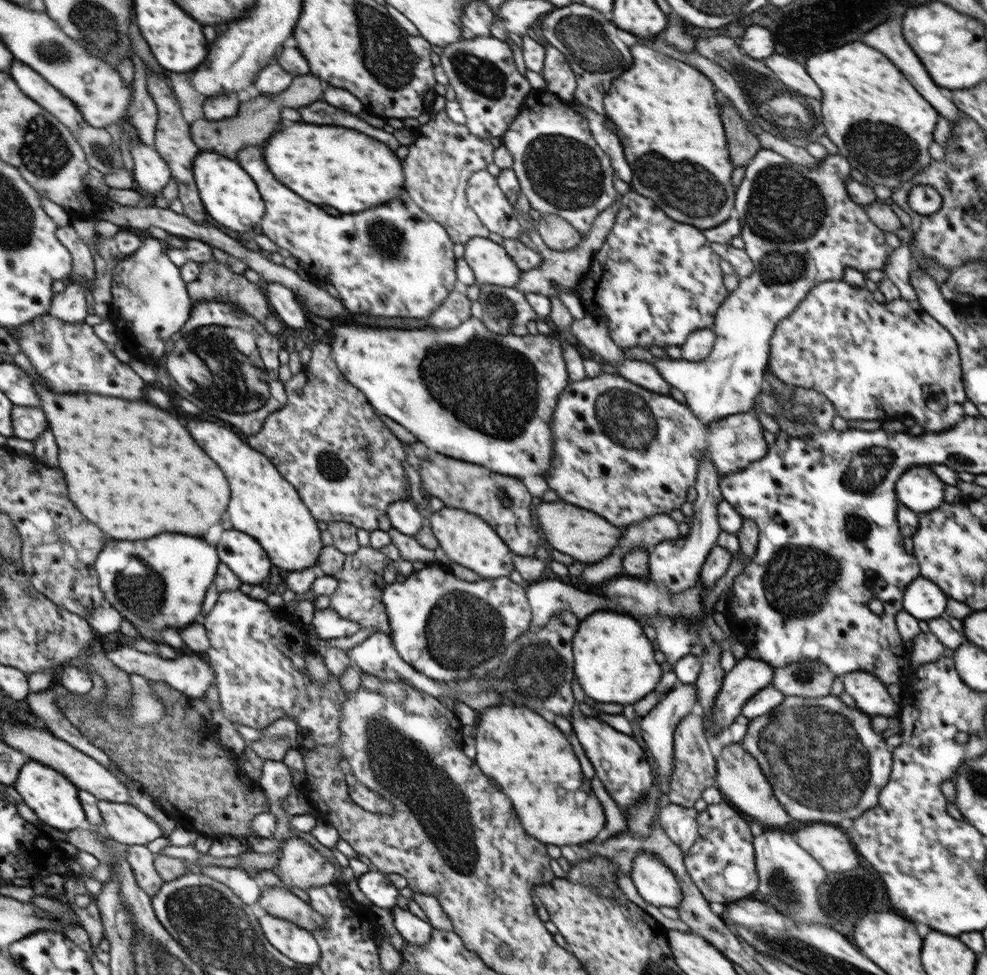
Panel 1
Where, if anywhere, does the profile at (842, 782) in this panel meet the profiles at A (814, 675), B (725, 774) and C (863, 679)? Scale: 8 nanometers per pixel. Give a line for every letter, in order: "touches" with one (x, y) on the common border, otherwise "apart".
A: touches (807, 697)
B: touches (767, 780)
C: touches (864, 712)

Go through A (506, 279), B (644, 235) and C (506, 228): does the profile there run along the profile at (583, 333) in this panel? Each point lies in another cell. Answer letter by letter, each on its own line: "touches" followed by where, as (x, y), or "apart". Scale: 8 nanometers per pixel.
A: apart
B: touches (607, 331)
C: apart

